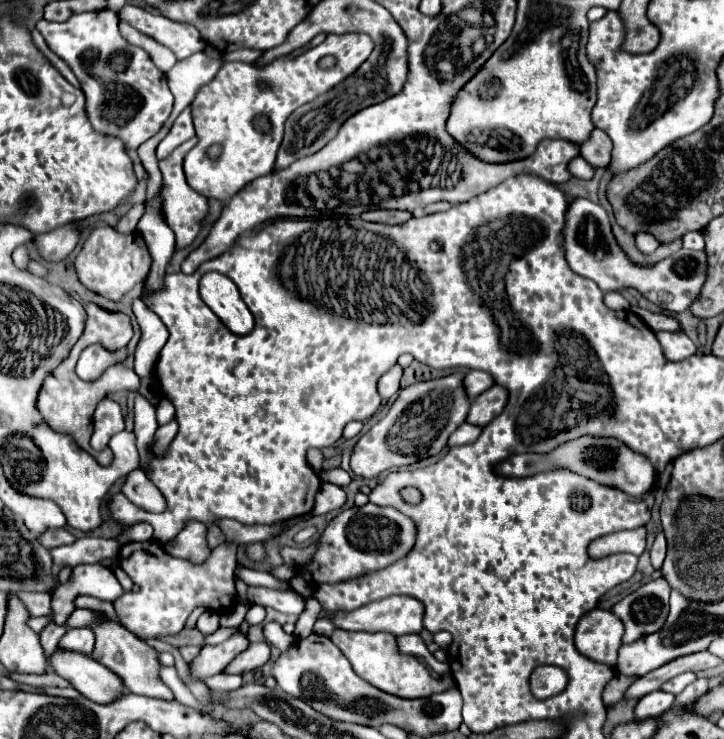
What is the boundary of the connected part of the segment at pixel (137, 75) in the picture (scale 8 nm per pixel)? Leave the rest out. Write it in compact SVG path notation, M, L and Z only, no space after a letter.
M112 10L74 14L70 20L60 22L60 24L40 20L38 28L40 28L46 44L50 46L50 50L56 52L76 74L80 88L86 94L88 118L98 132L118 136L126 144L126 148L138 148L142 142L152 138L162 128L162 124L168 120L168 116L172 112L172 102L174 102L174 96L166 84L166 76L154 66L154 62L142 48L128 44L120 36L118 16Z

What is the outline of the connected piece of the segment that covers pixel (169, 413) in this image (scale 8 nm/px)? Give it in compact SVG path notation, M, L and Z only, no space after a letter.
M160 400L158 408L156 408L156 420L160 426L174 420L174 408L172 408L172 404L168 404L168 400Z

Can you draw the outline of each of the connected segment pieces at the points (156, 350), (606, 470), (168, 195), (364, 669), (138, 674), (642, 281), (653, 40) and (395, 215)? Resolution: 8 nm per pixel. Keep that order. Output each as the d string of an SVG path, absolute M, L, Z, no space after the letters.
M140 298L134 300L132 310L142 330L140 342L134 350L134 372L138 376L150 376L156 364L156 356L160 354L168 340L168 330L164 322L154 312L150 312L150 308Z
M580 436L580 438L568 440L560 446L556 446L554 450L550 450L546 454L514 454L504 464L498 464L496 472L504 474L504 476L534 476L540 472L556 470L556 468L566 468L566 470L576 472L584 478L590 478L598 484L628 492L630 496L646 494L656 476L652 462L644 454L634 452L618 438L604 438L604 436Z
M196 136L182 142L176 150L172 150L170 156L166 156L164 160L160 160L160 170L162 170L162 176L164 176L164 186L162 186L162 196L164 196L164 216L166 216L166 222L170 224L170 228L174 230L176 234L176 248L186 248L188 244L192 244L192 240L196 238L196 234L200 232L200 220L206 216L208 212L208 200L202 196L202 194L196 194L186 178L184 178L184 170L182 170L182 160L186 156L186 152L196 144Z
M336 630L330 640L340 648L340 652L350 660L352 668L360 678L368 680L372 686L402 698L428 698L436 692L444 692L454 686L450 674L434 678L428 668L418 662L416 656L406 656L398 650L396 636L388 632L350 632L350 630Z
M78 608L68 618L66 626L68 628L84 628L84 626L92 628L92 632L96 636L96 646L92 652L92 658L98 660L100 664L104 664L106 668L114 670L130 692L142 694L142 696L154 696L154 698L174 698L172 690L160 678L160 660L158 660L160 652L156 648L152 648L150 644L146 644L144 640L140 640L138 636L134 636L130 630L126 630L118 622L106 618L102 612L78 610Z
M574 198L566 210L562 246L570 268L576 274L594 280L604 292L620 290L620 288L636 288L650 302L672 312L688 310L700 298L702 286L708 276L708 258L704 250L682 248L652 268L634 266L616 244L606 210L600 204L590 202L586 198Z
M630 28L626 32L624 50L632 52L632 54L646 54L658 46L658 40L660 40L660 36L640 36L640 30Z
M370 210L362 214L362 220L368 222L384 222L384 224L402 224L408 218L412 218L410 212L402 212L402 210Z

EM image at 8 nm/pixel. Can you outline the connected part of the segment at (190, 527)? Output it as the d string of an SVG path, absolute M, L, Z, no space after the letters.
M186 522L184 530L176 536L176 546L166 548L168 554L178 558L190 558L194 562L200 562L208 556L210 546L206 544L206 526L202 522Z

